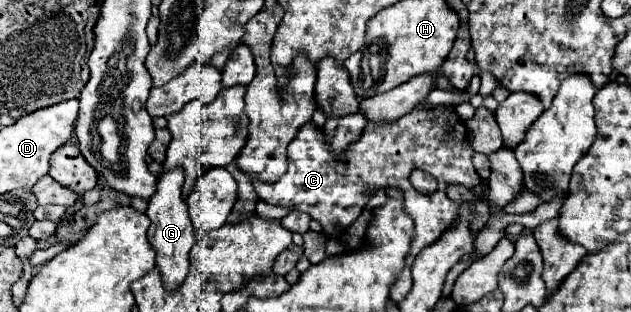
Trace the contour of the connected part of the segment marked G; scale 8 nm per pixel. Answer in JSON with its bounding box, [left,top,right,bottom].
[147,167,195,289]

